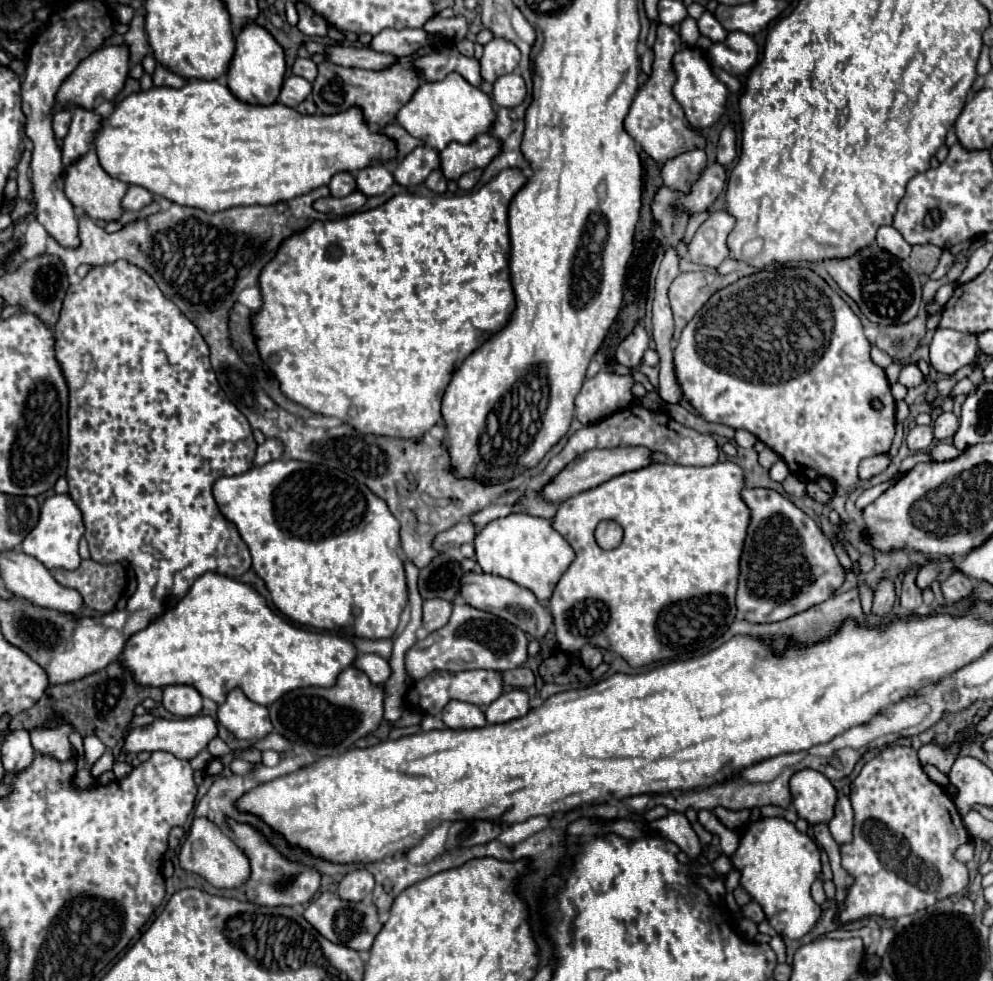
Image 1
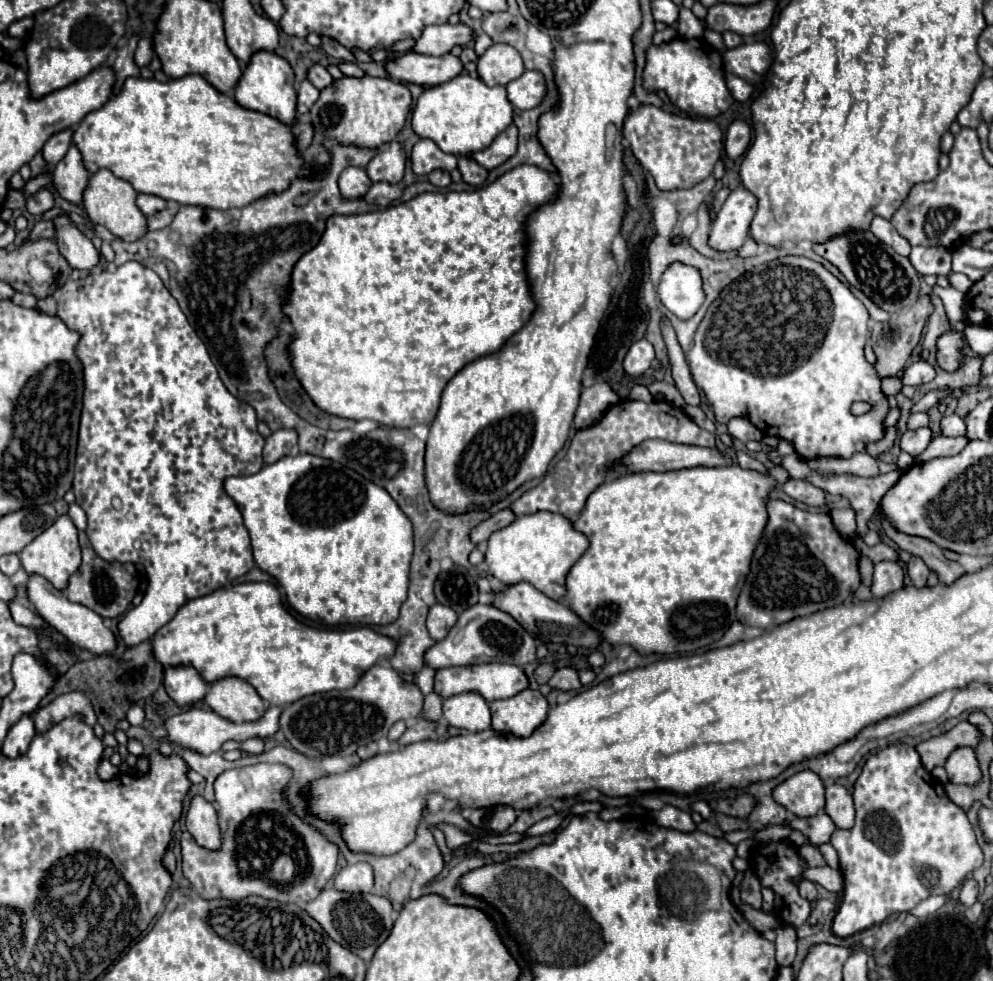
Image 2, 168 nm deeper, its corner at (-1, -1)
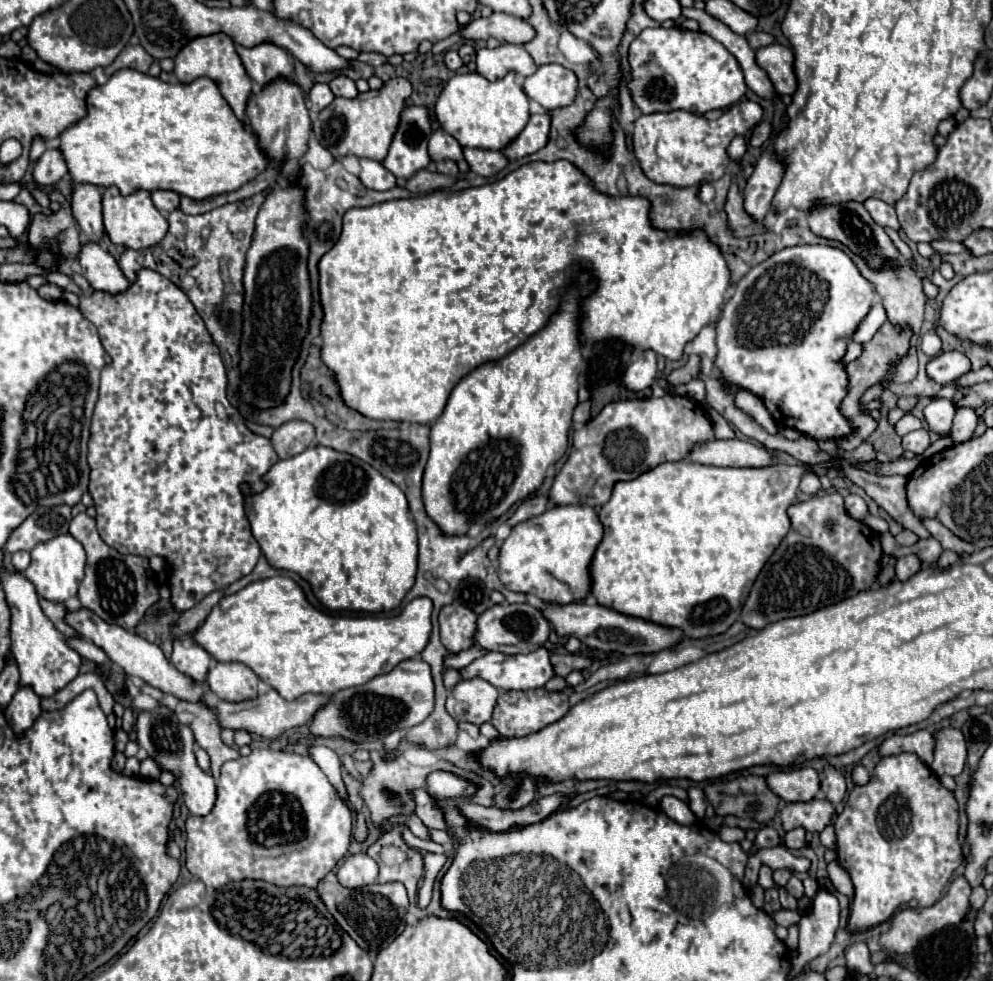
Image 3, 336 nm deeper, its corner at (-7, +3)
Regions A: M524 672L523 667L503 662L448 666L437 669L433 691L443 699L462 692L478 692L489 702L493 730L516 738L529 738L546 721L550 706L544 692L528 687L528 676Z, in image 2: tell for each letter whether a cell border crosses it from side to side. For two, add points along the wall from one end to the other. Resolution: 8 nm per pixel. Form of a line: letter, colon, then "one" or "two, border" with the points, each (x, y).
A: two, border (528, 688), (526, 687), (510, 697), (493, 699), (489, 703)

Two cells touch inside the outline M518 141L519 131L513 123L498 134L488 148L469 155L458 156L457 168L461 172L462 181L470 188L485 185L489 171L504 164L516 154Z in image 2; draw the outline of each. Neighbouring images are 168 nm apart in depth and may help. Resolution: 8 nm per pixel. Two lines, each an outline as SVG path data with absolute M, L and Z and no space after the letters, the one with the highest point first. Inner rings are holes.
M513 123L508 128L505 128L502 133L498 134L488 148L469 154L469 157L490 171L504 164L504 162L516 154L518 141L519 131Z
M469 155L458 156L457 168L461 172L462 181L467 183L470 188L485 185L489 176L489 171L484 166L477 164L476 160Z

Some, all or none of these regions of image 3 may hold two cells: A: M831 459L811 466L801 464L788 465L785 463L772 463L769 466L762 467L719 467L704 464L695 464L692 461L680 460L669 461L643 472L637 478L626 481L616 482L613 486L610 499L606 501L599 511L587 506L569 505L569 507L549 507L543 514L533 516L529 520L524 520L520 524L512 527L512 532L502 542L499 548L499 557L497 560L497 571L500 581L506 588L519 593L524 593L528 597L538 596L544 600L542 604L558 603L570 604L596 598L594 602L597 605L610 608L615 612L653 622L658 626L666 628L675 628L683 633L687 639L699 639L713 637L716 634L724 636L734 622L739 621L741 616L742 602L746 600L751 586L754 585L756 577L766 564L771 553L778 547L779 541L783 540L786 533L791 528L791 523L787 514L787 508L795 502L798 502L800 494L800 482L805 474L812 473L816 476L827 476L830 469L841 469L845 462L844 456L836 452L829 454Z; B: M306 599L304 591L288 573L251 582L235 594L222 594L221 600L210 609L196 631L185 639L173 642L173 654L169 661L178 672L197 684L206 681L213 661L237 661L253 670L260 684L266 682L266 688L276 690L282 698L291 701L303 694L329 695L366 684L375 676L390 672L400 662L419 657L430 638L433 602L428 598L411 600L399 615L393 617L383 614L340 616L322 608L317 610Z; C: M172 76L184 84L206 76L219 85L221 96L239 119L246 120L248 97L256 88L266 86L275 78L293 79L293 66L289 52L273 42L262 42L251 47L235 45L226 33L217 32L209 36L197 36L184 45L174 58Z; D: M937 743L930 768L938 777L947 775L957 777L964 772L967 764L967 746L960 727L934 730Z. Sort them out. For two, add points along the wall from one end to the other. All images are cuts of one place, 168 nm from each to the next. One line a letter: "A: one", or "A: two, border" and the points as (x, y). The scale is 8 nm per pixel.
A: two, border (597, 511), (597, 518), (602, 527), (602, 537), (595, 547), (589, 562), (590, 597)
B: two, border (190, 636), (201, 647), (213, 660)
C: two, border (235, 45), (234, 49), (254, 86)
D: one

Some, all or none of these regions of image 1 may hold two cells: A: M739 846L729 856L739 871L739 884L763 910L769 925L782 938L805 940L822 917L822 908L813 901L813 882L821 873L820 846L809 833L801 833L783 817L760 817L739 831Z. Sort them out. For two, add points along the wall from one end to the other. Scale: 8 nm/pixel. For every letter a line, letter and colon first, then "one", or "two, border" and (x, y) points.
A: one

